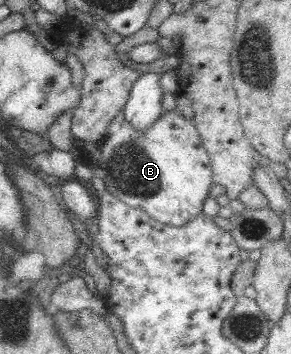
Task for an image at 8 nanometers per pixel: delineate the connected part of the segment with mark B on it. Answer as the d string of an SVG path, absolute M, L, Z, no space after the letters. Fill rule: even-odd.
M165 110L145 131L137 132L124 120L116 133L108 134L98 143L104 165L104 185L119 201L139 208L149 217L165 225L181 227L203 214L203 205L213 184L211 161L193 121L186 120L178 110Z

